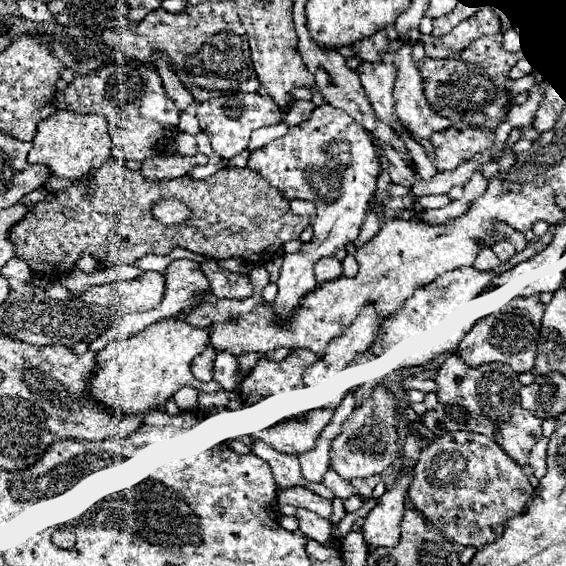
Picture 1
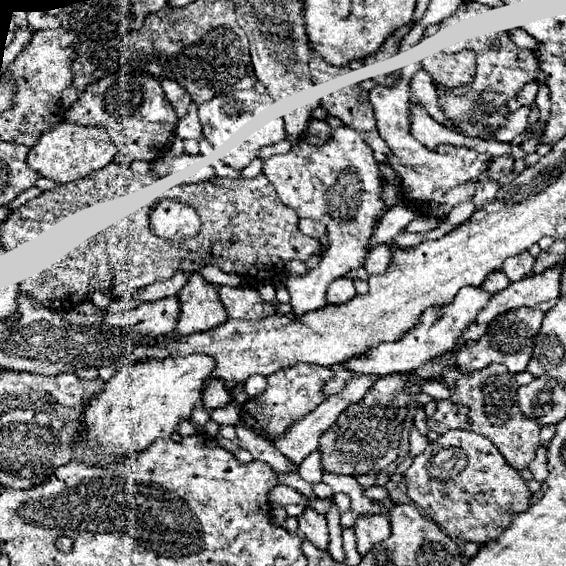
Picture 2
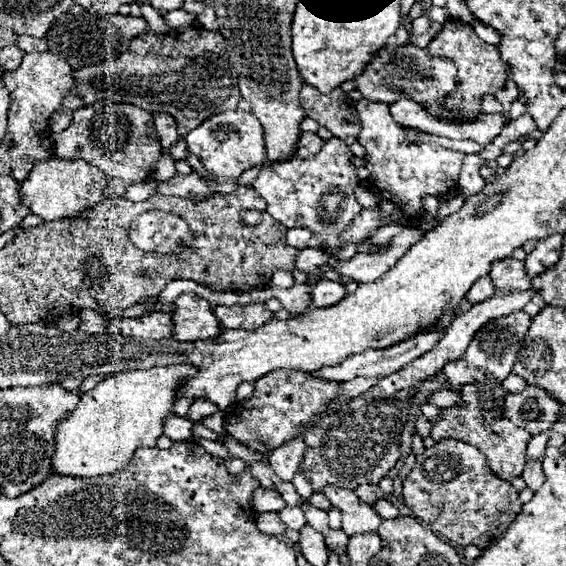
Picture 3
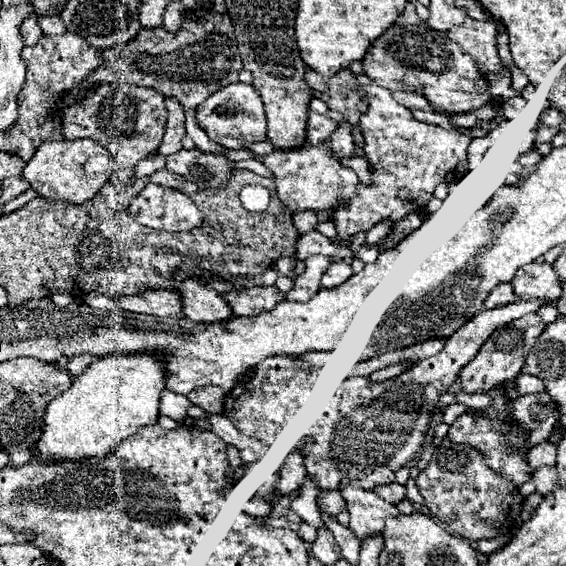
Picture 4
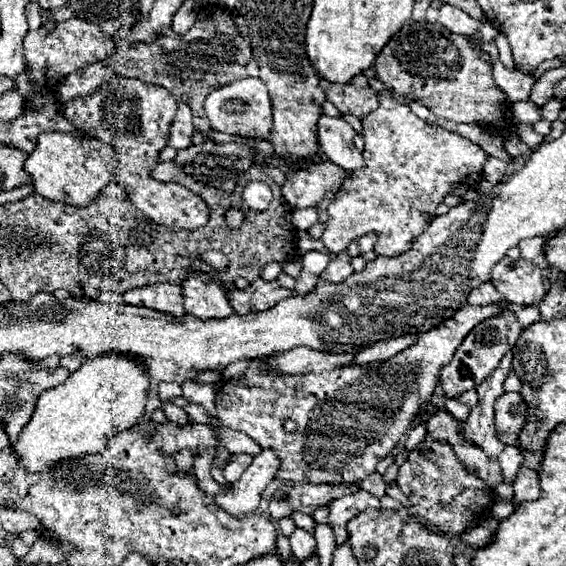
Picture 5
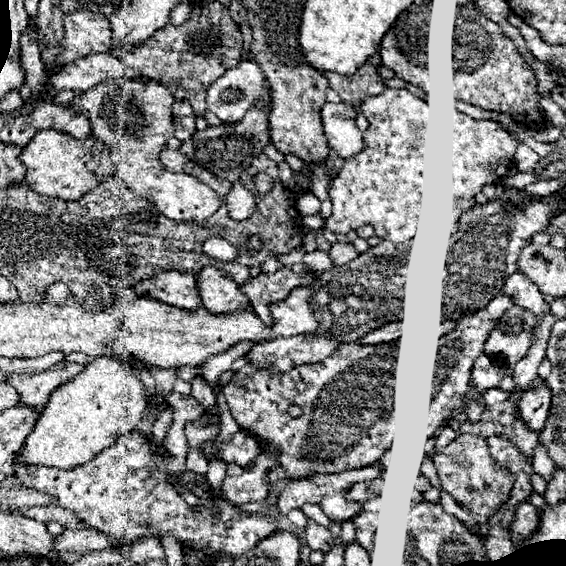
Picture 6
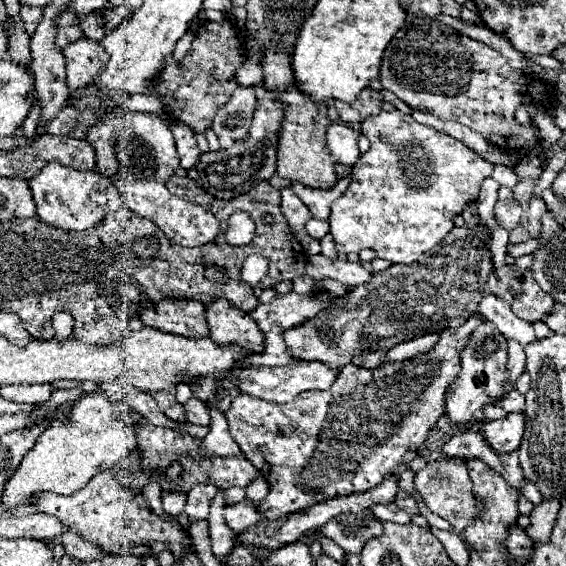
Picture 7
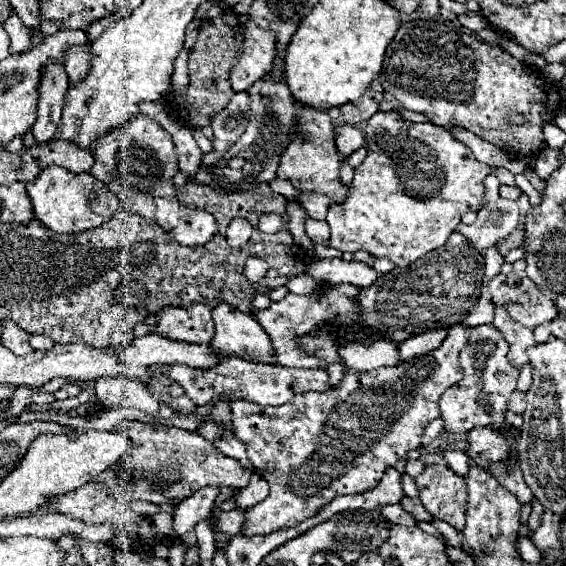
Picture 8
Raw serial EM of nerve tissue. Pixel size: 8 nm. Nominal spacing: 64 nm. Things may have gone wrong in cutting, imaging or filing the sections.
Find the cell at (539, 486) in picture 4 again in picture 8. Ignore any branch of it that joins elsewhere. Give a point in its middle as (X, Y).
(547, 537)

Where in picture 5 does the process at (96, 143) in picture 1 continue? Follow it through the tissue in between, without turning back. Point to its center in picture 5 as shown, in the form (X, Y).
(69, 169)

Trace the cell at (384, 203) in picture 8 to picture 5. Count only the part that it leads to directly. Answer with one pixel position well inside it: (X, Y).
(411, 165)

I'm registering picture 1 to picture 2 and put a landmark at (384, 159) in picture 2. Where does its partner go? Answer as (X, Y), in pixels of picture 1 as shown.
(374, 137)

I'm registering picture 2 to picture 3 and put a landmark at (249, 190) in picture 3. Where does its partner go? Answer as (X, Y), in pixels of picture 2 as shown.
(263, 178)

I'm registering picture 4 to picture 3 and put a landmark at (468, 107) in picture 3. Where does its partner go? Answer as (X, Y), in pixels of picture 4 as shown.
(478, 94)

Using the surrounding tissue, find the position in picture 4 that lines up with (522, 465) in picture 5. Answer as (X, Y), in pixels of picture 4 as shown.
(544, 470)

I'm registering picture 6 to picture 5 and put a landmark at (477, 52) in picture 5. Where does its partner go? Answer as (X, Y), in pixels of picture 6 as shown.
(501, 36)

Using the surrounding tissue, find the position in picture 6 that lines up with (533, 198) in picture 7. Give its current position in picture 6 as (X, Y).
(558, 183)

